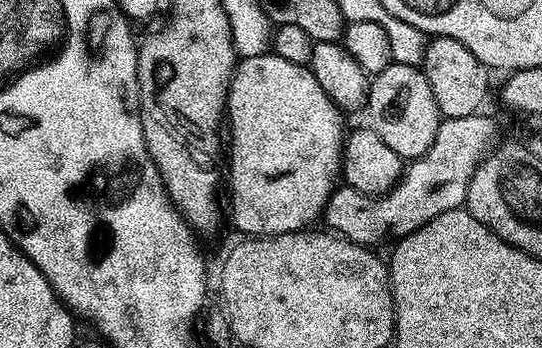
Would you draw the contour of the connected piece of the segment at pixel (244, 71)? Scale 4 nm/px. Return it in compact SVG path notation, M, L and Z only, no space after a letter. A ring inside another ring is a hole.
M267 52L260 56L241 59L235 65L234 74L230 77L230 91L226 93L225 125L228 127L228 150L230 146L230 167L224 170L224 186L230 189L230 218L234 221L236 229L242 236L273 236L275 234L294 234L297 230L307 229L310 222L319 221L320 215L326 209L326 202L330 199L330 193L339 185L342 172L342 143L344 141L344 129L342 130L343 111L320 88L316 76L310 71L309 65L301 66L289 60L281 59L273 52Z

